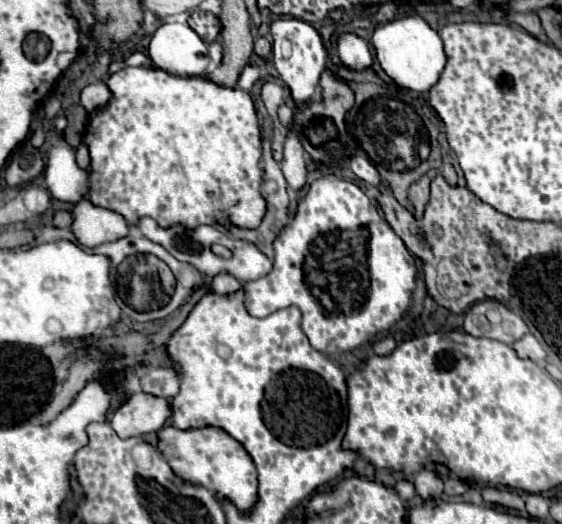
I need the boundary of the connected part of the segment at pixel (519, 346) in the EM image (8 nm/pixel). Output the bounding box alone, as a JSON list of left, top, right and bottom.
[511,334,545,362]

